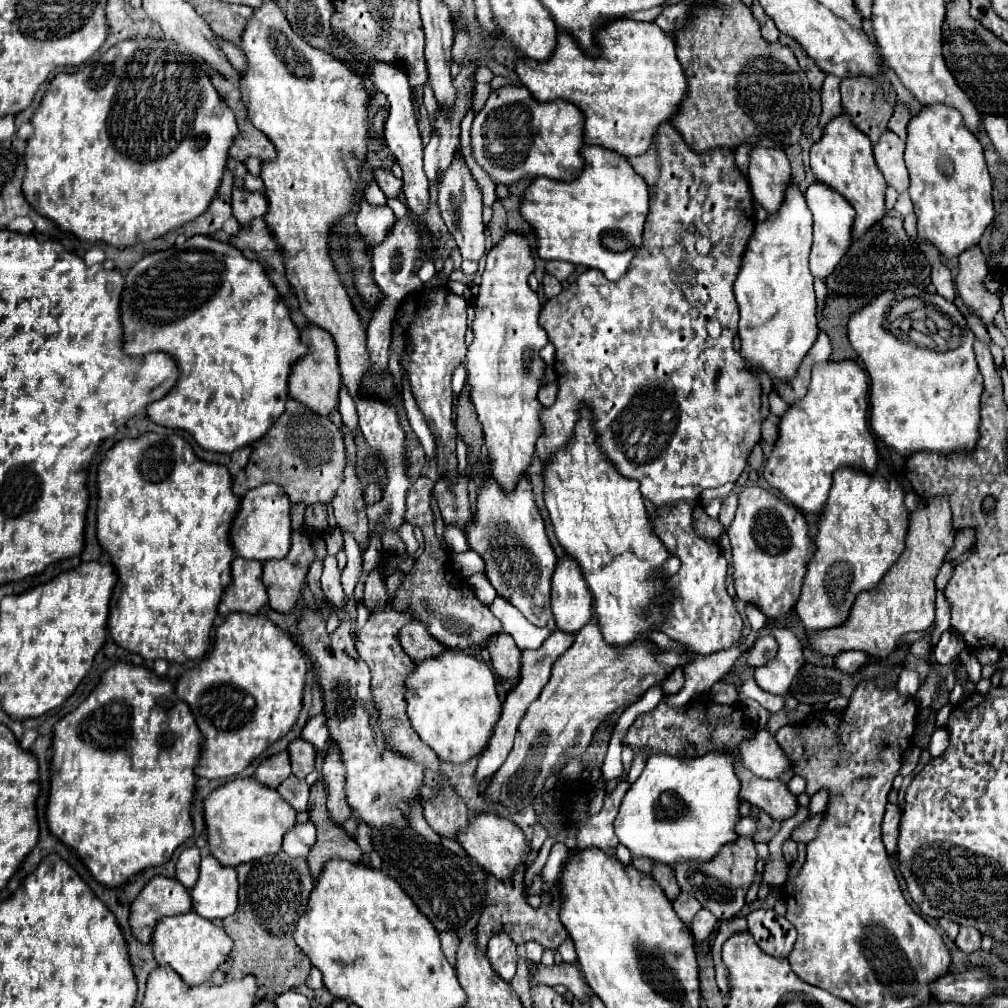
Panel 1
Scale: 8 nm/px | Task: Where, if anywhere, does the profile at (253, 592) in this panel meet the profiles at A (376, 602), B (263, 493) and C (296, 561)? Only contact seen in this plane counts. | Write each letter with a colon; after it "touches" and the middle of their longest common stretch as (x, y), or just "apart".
A: apart
B: touches (248, 558)
C: touches (264, 584)

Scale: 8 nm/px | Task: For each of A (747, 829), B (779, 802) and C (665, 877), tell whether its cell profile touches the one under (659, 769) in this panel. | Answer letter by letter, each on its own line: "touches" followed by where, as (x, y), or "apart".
A: touches (735, 825)
B: touches (737, 778)
C: touches (663, 863)

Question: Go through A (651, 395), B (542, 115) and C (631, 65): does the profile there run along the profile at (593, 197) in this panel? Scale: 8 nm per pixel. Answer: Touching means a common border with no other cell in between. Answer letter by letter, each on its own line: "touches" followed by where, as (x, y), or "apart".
A: touches (642, 228)
B: touches (564, 180)
C: touches (606, 148)

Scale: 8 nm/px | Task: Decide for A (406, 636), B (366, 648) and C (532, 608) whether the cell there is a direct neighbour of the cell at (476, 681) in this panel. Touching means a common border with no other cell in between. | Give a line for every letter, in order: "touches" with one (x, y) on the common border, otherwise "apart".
A: touches (430, 656)
B: touches (404, 706)
C: apart

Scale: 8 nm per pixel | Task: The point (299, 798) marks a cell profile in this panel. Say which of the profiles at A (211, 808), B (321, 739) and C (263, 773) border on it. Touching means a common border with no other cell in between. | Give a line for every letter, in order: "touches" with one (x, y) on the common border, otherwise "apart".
A: touches (285, 800)
B: apart
C: touches (282, 780)

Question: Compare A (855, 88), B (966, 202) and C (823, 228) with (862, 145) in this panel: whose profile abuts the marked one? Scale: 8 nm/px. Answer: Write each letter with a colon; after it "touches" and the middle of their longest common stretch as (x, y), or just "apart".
A: touches (857, 127)
B: apart
C: touches (845, 198)

